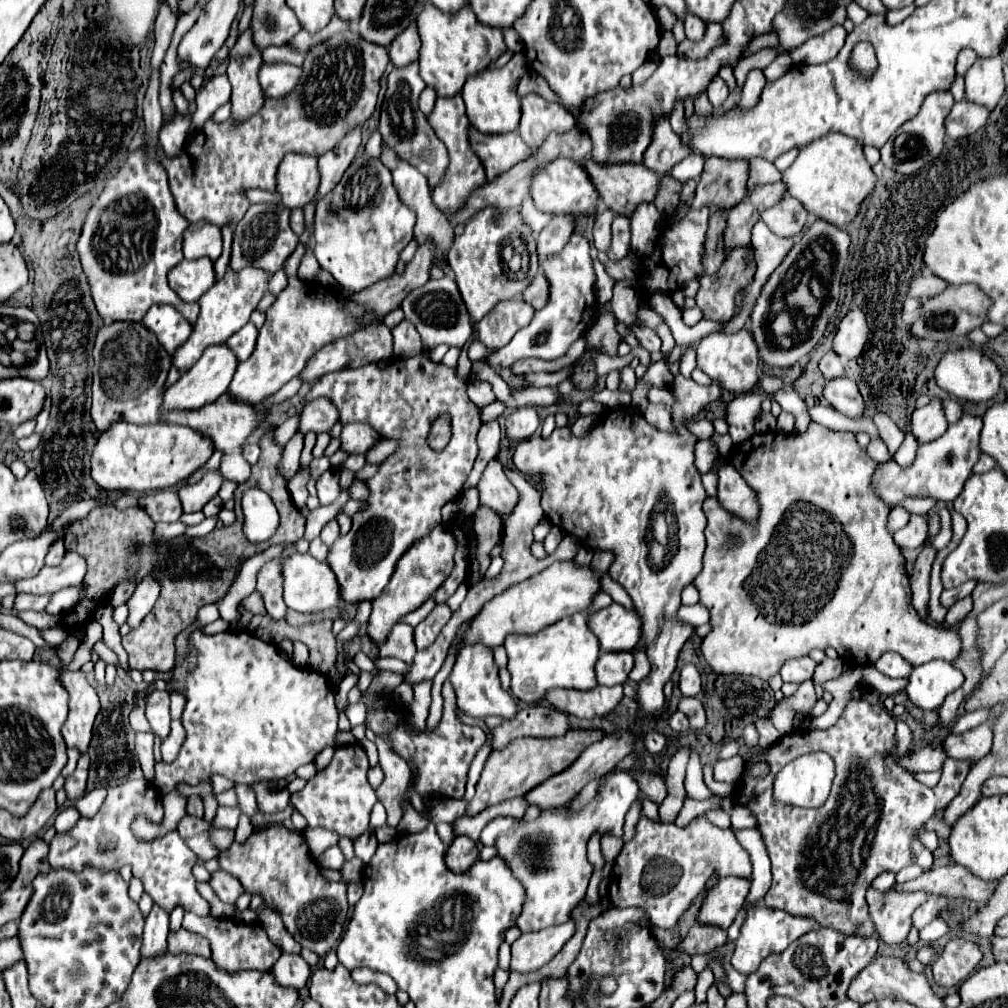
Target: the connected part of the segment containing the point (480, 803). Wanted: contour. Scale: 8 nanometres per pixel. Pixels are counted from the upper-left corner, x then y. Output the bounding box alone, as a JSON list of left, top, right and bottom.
[467,731,603,815]

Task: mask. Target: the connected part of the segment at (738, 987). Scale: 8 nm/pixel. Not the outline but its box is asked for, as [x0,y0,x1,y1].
[725,963,745,993]

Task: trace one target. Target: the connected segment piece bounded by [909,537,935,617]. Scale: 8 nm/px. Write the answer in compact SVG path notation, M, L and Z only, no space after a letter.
M927 537L925 549L917 557L917 561L913 565L913 573L909 577L911 603L919 611L921 617L929 615L929 605L927 605L929 603L929 571L931 571L933 559L935 559L935 549L931 549L931 539Z

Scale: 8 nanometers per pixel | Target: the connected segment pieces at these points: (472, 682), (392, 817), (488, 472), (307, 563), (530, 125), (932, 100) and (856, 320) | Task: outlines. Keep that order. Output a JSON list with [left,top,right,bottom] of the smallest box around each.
[[449,643,517,717],[377,739,411,827],[477,459,519,519],[283,553,341,613],[519,93,575,151],[881,91,953,173],[833,309,869,359]]

